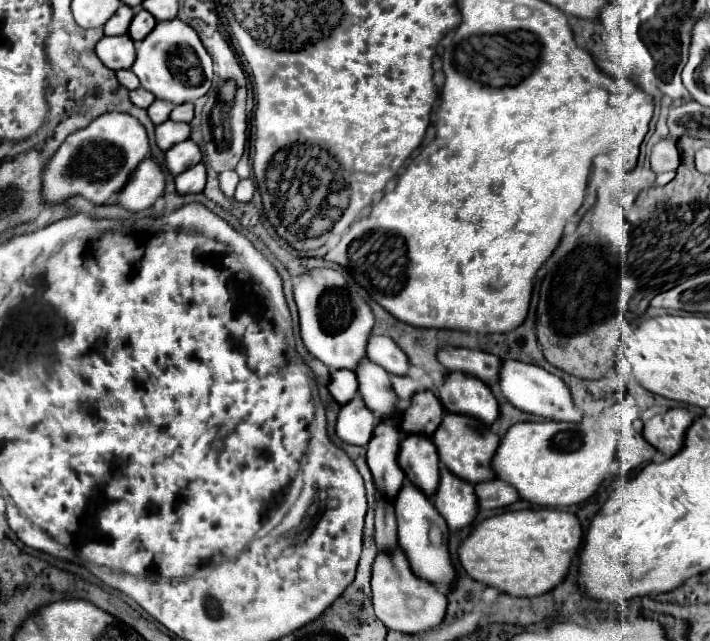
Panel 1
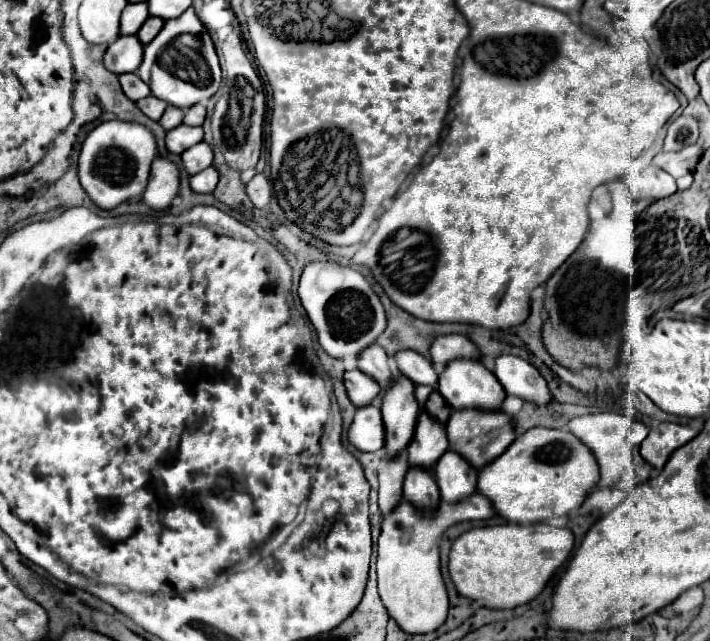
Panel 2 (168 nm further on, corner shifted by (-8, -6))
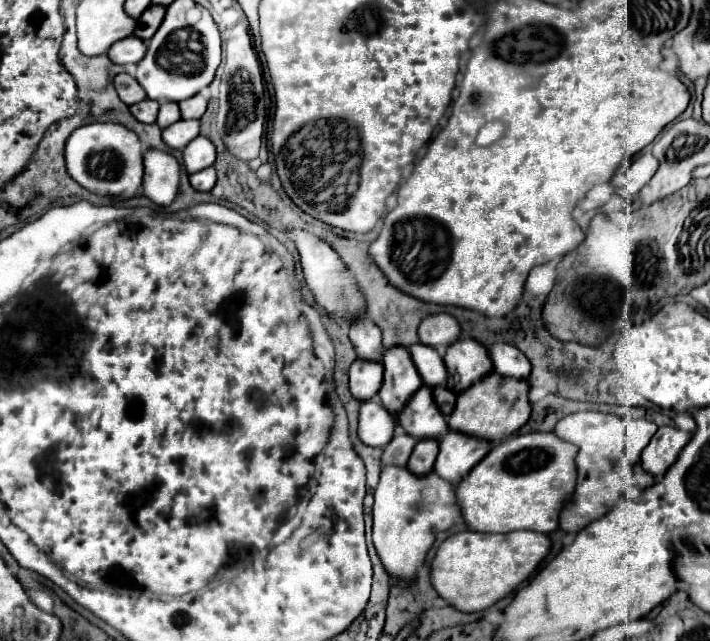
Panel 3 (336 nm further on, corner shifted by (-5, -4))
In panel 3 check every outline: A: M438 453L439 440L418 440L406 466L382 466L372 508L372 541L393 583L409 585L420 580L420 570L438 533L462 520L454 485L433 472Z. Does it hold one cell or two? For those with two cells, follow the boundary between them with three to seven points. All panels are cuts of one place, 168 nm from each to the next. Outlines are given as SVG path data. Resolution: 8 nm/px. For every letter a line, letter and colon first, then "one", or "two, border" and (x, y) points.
A: two, border (406, 465), (417, 476), (423, 476), (432, 472)

